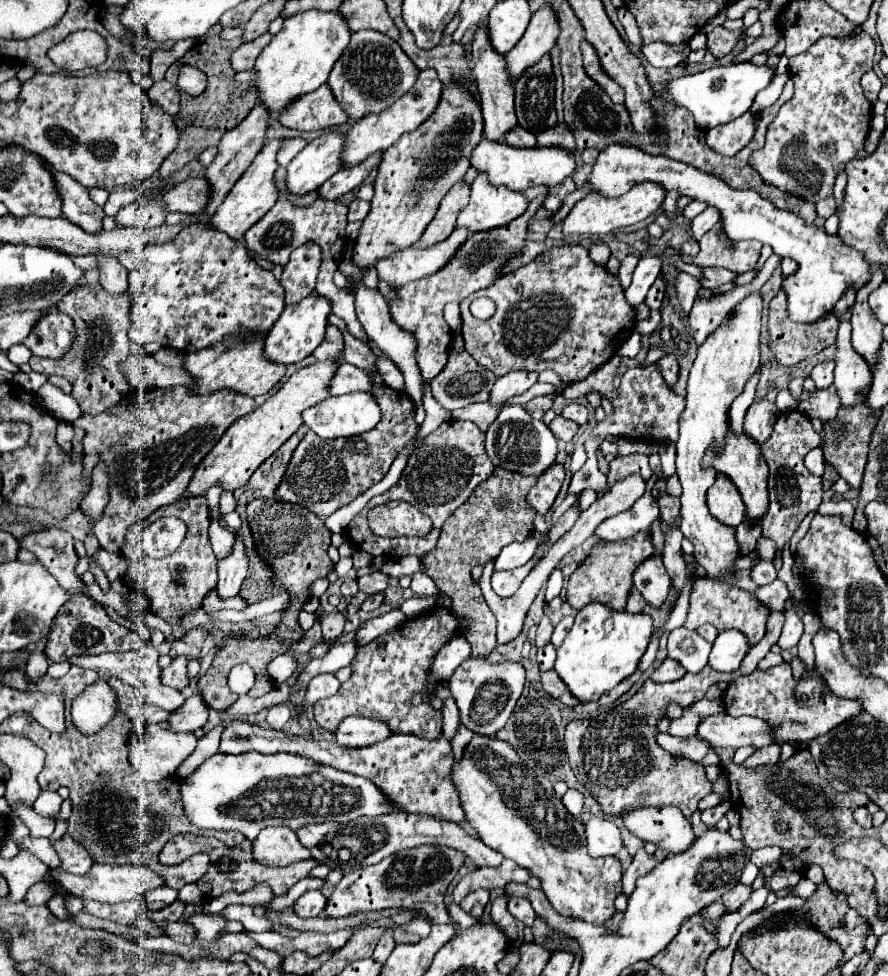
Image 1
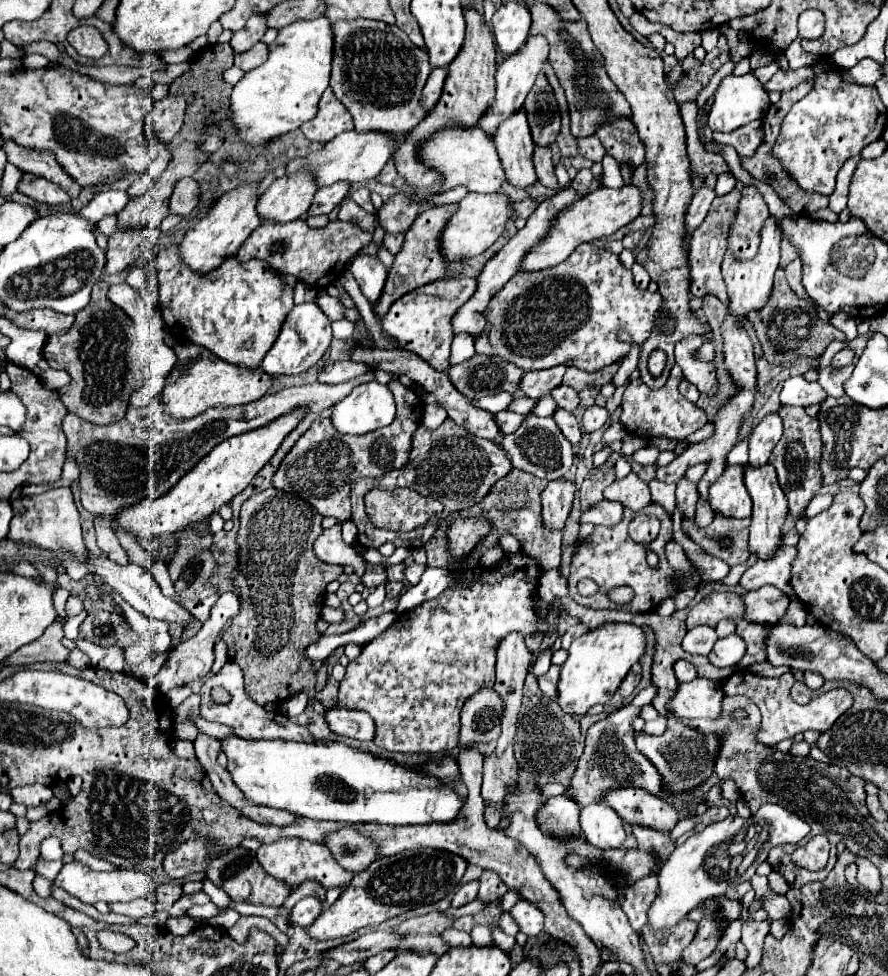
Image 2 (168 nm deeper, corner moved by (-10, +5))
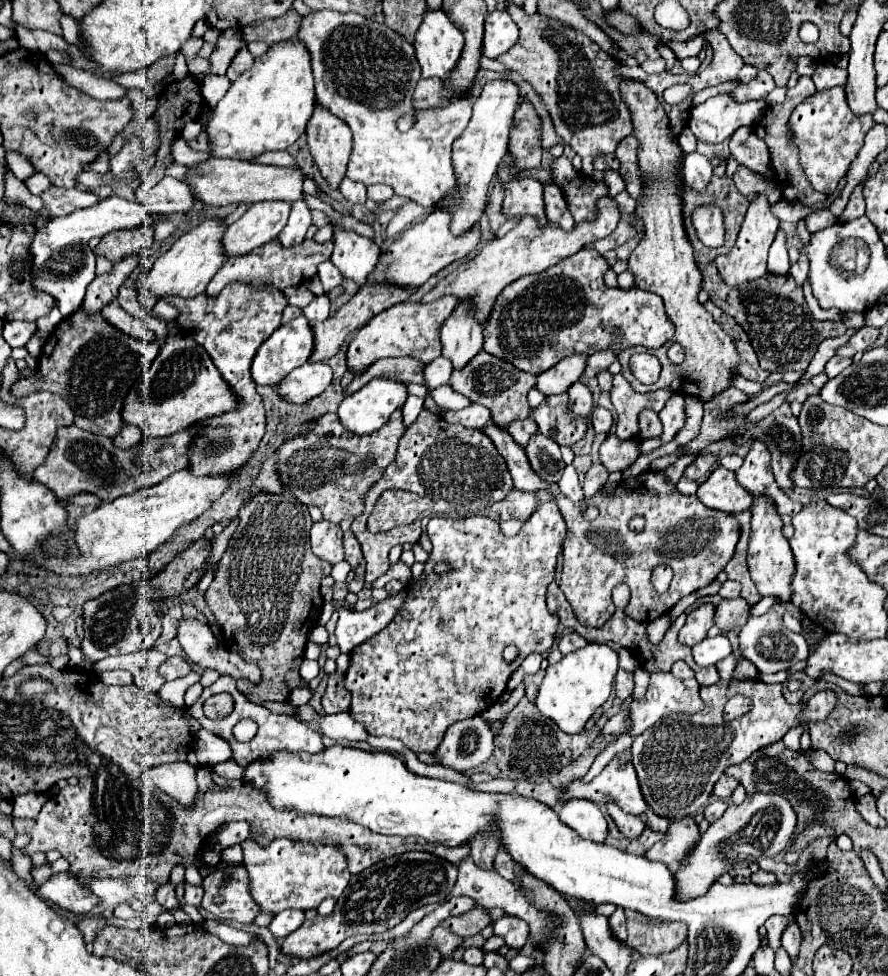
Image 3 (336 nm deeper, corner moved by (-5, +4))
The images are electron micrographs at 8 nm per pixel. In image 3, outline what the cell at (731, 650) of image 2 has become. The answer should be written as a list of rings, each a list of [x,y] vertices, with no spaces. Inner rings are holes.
[[[725,635],[719,637],[705,637],[697,645],[693,645],[693,659],[701,667],[717,665],[721,659],[725,659],[731,653],[731,643]]]

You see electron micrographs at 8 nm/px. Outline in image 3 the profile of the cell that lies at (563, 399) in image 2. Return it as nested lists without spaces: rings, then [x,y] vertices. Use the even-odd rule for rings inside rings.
[[[575,383],[571,389],[569,389],[569,395],[571,395],[571,407],[575,411],[575,415],[583,415],[587,417],[593,409],[593,393],[587,385],[583,383]]]

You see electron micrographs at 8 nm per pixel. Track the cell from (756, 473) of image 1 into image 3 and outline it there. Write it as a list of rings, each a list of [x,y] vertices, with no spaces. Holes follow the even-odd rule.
[[[755,499],[751,513],[753,521],[751,521],[751,539],[749,539],[749,557],[747,557],[751,579],[763,597],[769,595],[777,597],[779,603],[789,603],[793,595],[791,579],[795,573],[795,559],[789,541],[781,533],[783,521],[775,511],[775,505],[771,505],[767,499]]]

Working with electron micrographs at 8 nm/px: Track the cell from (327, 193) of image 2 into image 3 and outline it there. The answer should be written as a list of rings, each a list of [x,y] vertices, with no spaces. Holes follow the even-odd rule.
[[[299,199],[293,203],[291,207],[291,217],[285,225],[285,229],[279,233],[277,241],[281,247],[293,247],[293,245],[299,245],[307,233],[311,225],[311,211],[307,209],[307,205]]]

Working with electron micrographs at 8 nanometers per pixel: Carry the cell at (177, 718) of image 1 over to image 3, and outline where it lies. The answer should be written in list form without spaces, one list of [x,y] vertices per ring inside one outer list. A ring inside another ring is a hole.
[[[221,675],[211,687],[207,687],[207,689],[201,693],[199,701],[189,707],[189,713],[203,725],[203,729],[207,729],[207,731],[211,731],[213,735],[217,735],[217,737],[229,741],[231,751],[233,751],[233,759],[235,759],[241,767],[247,767],[247,765],[251,765],[253,761],[259,761],[259,759],[269,759],[275,751],[289,751],[289,753],[307,751],[307,753],[319,753],[319,751],[323,749],[323,741],[321,741],[321,737],[319,737],[319,731],[315,731],[311,725],[299,723],[299,719],[289,717],[289,715],[271,713],[267,707],[251,703],[245,695],[241,695],[241,693],[237,691],[235,681],[233,681],[233,679],[227,679],[227,677],[223,677],[223,675]],[[217,693],[229,693],[229,695],[233,697],[233,701],[235,701],[235,709],[233,709],[233,713],[231,713],[229,717],[219,719],[219,721],[211,721],[211,719],[207,719],[207,717],[203,715],[203,703],[205,703],[205,699],[209,699],[211,695],[217,695]],[[241,719],[253,719],[253,721],[259,725],[257,735],[255,735],[249,743],[239,743],[239,741],[235,741],[235,737],[233,737],[233,733],[231,733],[233,725],[235,725],[237,721],[241,721]]]

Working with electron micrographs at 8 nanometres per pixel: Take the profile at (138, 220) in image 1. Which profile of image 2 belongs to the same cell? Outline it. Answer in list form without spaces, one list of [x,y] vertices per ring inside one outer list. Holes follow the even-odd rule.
[[[122,228],[116,230],[108,238],[108,250],[106,250],[106,272],[116,274],[124,270],[128,264],[132,264],[144,250],[152,248],[156,238],[160,236],[160,228],[148,230],[148,228]]]

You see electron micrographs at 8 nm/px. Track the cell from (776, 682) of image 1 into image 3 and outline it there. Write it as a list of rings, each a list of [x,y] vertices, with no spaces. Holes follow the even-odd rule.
[[[717,681],[715,685],[701,687],[701,699],[705,701],[705,709],[699,713],[671,713],[659,719],[655,727],[649,727],[643,735],[635,737],[631,753],[633,765],[639,777],[641,793],[651,811],[667,819],[679,819],[685,815],[697,813],[711,797],[713,785],[725,773],[727,767],[745,761],[749,755],[759,751],[765,745],[781,741],[783,735],[803,723],[811,723],[815,719],[825,719],[835,707],[837,695],[833,691],[821,691],[813,695],[805,709],[801,705],[789,705],[781,695],[781,685],[767,685],[763,681]],[[743,693],[751,697],[753,709],[733,721],[721,721],[725,703],[735,695]]]

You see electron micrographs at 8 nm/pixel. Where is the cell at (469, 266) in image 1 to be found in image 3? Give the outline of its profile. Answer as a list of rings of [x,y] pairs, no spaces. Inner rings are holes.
[[[445,295],[443,299],[437,299],[433,303],[399,303],[381,311],[353,335],[347,349],[347,367],[355,375],[359,375],[379,359],[403,355],[417,357],[423,363],[431,363],[435,357],[441,355],[439,329],[451,317],[455,307],[455,299],[451,299],[451,295]]]

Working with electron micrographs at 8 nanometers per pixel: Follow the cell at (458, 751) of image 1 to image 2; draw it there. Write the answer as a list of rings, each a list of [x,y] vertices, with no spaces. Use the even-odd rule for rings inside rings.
[[[494,805],[486,806],[484,809],[484,820],[486,825],[492,830],[498,826],[501,817],[501,813],[495,808]]]

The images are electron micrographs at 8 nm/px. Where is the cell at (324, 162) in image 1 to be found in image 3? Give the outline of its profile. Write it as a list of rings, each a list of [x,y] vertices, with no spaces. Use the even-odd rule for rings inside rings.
[[[261,201],[261,203],[251,205],[241,219],[237,219],[233,225],[227,227],[223,241],[221,241],[225,255],[227,257],[241,257],[241,255],[247,255],[253,249],[277,239],[279,231],[287,225],[289,211],[291,211],[291,205],[283,203],[283,201]]]

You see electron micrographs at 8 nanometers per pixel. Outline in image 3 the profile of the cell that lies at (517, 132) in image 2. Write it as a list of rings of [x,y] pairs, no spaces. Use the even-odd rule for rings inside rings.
[[[511,159],[501,161],[497,175],[505,185],[505,201],[501,213],[507,219],[531,215],[543,227],[547,223],[545,209],[543,209],[543,185],[529,177],[519,179],[517,175],[511,175]]]

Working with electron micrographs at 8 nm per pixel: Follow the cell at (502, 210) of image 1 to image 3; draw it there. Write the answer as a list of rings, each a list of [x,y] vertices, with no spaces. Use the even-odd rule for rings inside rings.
[[[435,209],[431,215],[427,215],[423,221],[415,223],[407,231],[403,231],[385,251],[379,255],[379,263],[375,271],[367,277],[367,283],[387,283],[397,287],[421,287],[431,275],[439,273],[449,263],[469,257],[473,249],[479,243],[479,227],[473,227],[469,235],[463,235],[455,239],[449,231],[451,223],[451,211],[447,209]]]

